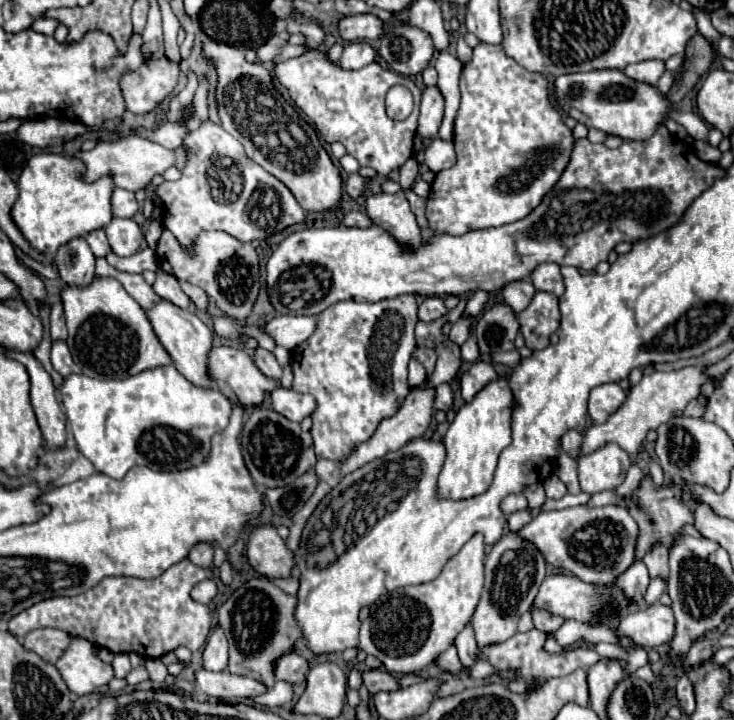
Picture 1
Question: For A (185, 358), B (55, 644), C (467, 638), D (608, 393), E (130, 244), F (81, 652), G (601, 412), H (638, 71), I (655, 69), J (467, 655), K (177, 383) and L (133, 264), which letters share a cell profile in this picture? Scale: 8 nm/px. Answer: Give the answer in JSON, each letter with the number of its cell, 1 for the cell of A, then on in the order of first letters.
{"A":1,"B":2,"C":3,"D":4,"E":5,"F":6,"G":4,"H":7,"I":7,"J":3,"K":8,"L":9}

